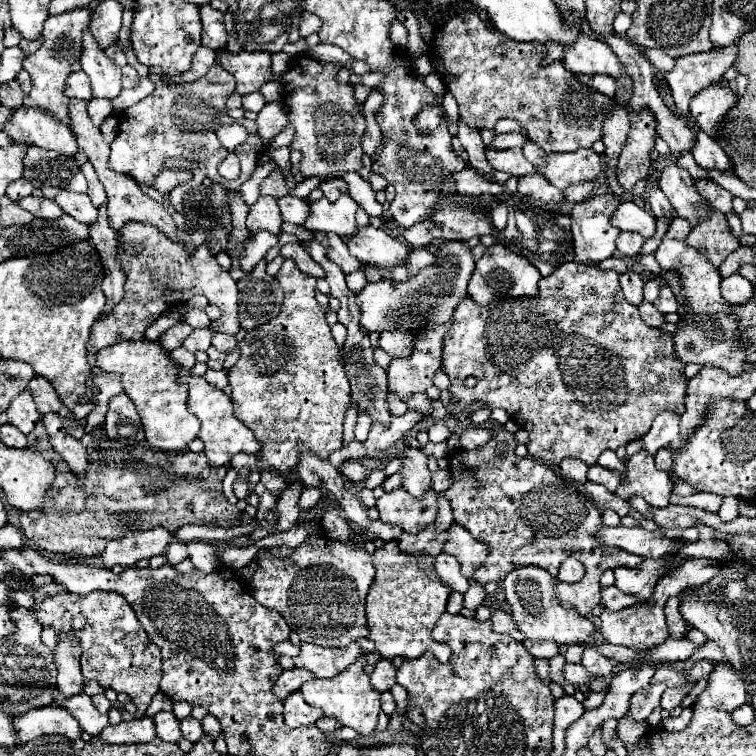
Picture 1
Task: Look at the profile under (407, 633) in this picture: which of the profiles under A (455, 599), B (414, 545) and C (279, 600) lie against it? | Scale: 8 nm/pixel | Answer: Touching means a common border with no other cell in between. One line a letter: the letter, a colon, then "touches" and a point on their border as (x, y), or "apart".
A: touches (447, 601)
B: touches (411, 554)
C: touches (367, 594)

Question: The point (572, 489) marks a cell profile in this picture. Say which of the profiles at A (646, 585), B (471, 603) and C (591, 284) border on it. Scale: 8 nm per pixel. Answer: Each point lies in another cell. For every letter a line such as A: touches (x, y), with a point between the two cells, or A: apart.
A: touches (628, 566)
B: touches (477, 582)
C: touches (541, 461)

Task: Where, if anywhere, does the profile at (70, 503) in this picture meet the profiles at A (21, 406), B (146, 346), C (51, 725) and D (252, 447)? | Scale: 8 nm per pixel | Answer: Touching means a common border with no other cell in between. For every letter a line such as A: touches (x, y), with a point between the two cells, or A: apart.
A: touches (33, 428)
B: touches (164, 450)
C: apart
D: touches (209, 462)

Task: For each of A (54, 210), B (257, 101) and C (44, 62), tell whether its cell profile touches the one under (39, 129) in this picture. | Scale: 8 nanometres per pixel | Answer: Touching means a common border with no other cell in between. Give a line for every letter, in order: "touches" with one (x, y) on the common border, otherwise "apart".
A: apart
B: apart
C: touches (46, 114)

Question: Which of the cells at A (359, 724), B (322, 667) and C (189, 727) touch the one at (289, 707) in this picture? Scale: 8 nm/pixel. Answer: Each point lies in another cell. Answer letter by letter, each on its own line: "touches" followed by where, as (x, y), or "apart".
A: touches (309, 704)
B: apart
C: apart

